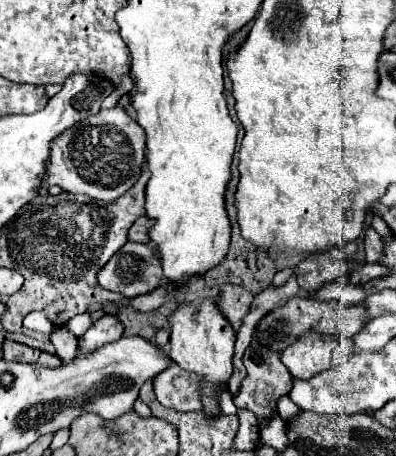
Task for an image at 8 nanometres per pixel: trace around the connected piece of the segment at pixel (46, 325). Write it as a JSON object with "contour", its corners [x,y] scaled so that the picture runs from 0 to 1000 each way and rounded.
{"contour":[[[98,682],[98,686],[73,686],[73,691],[63,695],[63,704],[58,704],[58,717],[83,721],[83,726],[98,726],[98,730],[109,730],[109,735],[129,735],[129,726],[134,726],[134,713],[129,713],[129,704],[114,695],[109,682]]]}

